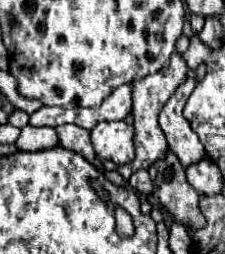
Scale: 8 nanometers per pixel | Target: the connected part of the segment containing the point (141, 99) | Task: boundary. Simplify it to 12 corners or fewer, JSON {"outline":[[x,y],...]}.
{"outline":[[179,52],[167,68],[131,82],[137,158],[125,180],[167,152],[157,116],[187,68]]}

